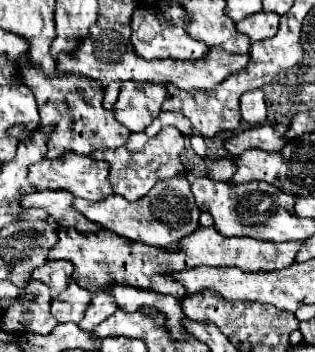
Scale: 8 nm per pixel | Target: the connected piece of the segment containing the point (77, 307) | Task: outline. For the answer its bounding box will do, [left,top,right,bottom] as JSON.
[52,281,92,323]

